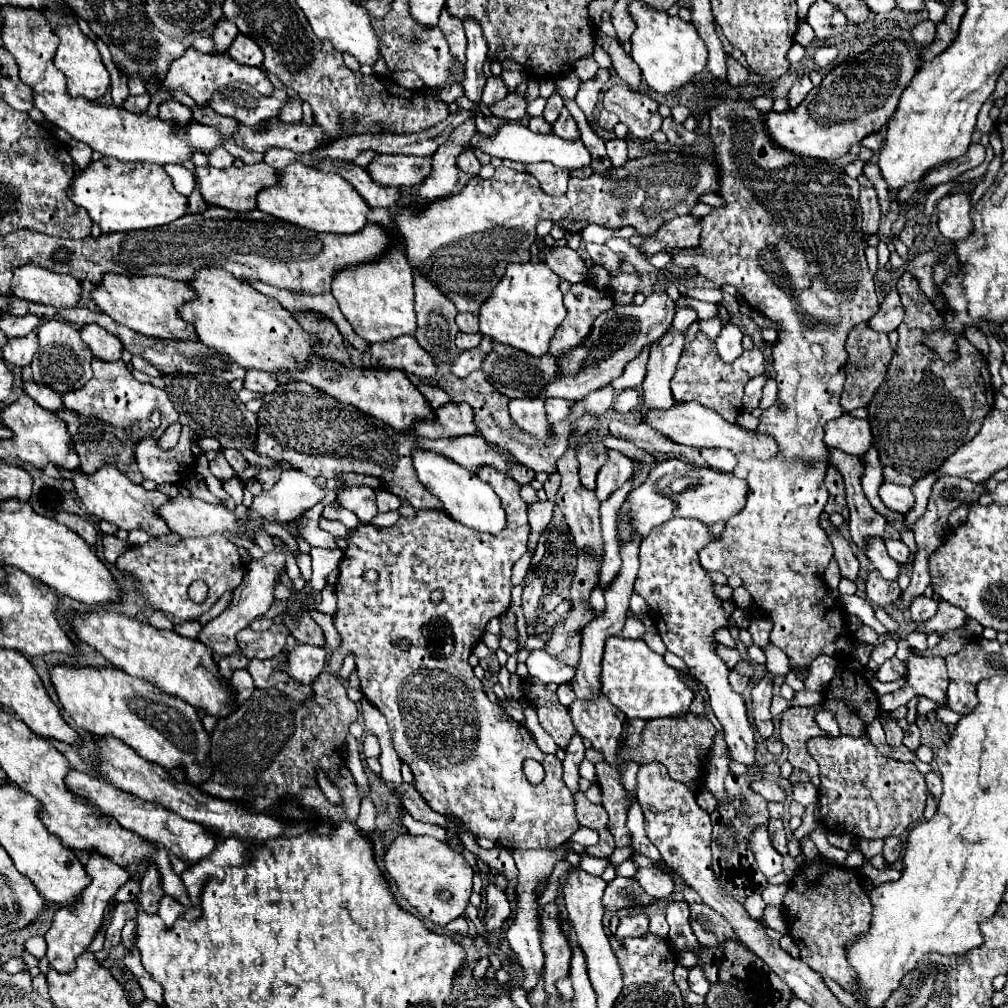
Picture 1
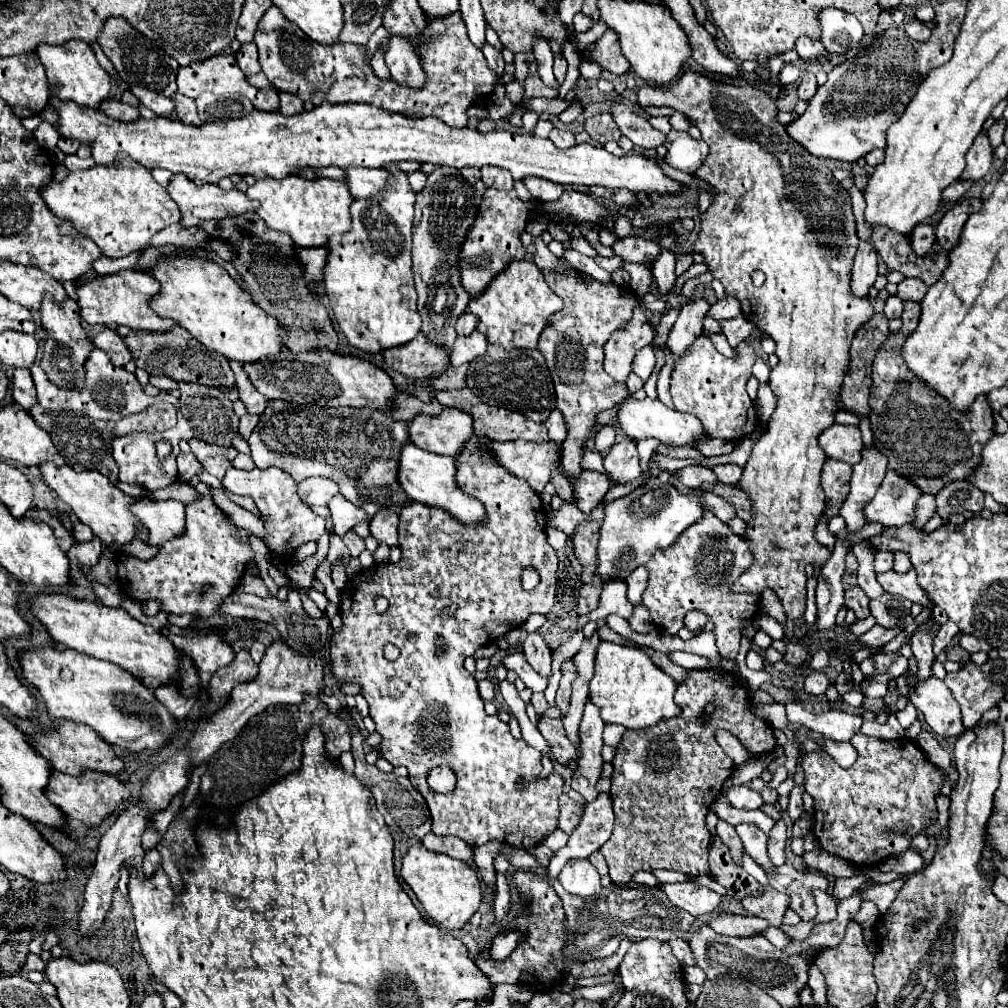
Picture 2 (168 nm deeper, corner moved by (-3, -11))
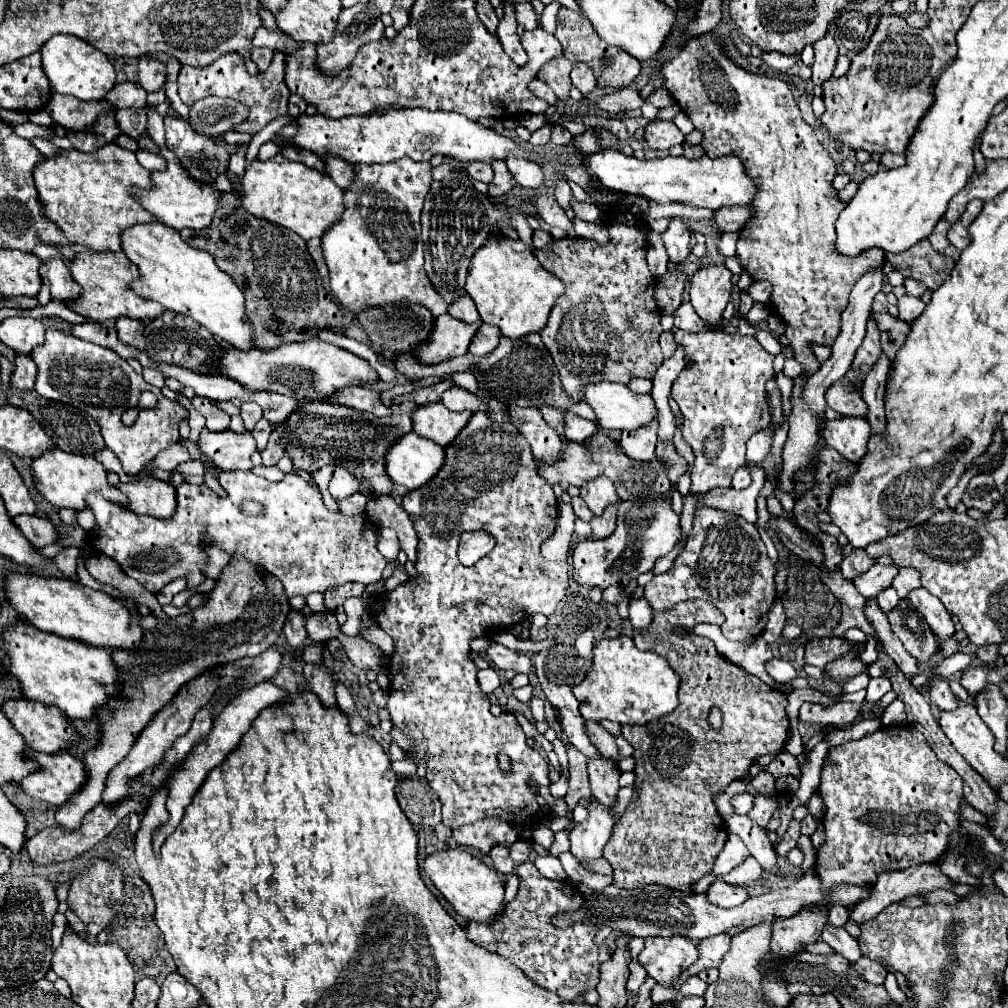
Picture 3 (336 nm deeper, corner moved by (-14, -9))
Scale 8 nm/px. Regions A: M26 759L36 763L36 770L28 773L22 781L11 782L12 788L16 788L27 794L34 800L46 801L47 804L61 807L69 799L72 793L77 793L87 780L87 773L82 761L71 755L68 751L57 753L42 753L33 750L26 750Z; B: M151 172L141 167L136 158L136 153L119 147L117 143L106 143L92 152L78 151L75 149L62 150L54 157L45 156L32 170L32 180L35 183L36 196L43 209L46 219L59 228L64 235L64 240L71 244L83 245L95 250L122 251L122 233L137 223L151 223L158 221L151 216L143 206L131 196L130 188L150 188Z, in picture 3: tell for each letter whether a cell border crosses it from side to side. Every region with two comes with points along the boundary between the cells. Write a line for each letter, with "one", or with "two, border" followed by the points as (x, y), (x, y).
A: one
B: one

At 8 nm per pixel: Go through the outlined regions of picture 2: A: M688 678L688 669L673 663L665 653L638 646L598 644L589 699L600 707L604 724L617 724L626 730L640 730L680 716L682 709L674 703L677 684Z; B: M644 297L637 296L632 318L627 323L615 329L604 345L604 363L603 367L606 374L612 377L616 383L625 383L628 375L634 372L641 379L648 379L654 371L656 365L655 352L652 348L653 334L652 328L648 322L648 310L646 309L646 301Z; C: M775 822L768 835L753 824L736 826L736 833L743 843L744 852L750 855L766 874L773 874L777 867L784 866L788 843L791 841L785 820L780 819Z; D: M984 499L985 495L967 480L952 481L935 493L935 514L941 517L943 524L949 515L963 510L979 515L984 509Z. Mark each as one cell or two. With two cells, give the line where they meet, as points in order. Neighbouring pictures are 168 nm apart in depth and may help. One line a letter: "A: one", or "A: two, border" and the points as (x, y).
A: two, border (646, 649), (646, 653), (676, 684)
B: two, border (651, 345), (642, 346), (634, 354), (630, 366), (633, 371)
C: two, border (768, 835), (766, 850), (771, 862), (776, 867)
D: one

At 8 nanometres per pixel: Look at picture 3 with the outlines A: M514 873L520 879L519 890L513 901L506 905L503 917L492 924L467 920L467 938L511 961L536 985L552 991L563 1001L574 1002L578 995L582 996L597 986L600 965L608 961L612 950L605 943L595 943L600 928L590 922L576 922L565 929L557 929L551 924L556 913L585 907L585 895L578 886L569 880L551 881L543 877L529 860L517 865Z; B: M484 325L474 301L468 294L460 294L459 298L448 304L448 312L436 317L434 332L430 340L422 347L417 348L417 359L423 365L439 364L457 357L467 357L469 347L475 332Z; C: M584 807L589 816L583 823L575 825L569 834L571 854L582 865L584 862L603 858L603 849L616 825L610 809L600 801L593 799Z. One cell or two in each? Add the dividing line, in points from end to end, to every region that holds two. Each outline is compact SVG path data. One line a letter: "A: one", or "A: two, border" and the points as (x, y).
A: one
B: two, border (448, 311), (453, 316), (467, 322), (480, 318)
C: one

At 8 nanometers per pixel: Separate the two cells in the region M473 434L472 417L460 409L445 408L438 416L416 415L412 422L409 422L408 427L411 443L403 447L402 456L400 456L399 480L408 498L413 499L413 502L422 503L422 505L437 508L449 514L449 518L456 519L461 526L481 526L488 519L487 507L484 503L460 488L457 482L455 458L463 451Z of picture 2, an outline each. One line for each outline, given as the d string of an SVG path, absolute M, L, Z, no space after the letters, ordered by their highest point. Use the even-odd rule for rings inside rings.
M445 408L438 416L416 415L408 427L413 445L453 458L460 455L473 434L472 417L455 408Z
M408 443L403 447L402 456L400 456L399 480L406 495L413 499L413 502L443 511L449 514L449 518L456 519L461 526L481 526L487 522L487 507L484 503L459 487L453 457L430 453Z

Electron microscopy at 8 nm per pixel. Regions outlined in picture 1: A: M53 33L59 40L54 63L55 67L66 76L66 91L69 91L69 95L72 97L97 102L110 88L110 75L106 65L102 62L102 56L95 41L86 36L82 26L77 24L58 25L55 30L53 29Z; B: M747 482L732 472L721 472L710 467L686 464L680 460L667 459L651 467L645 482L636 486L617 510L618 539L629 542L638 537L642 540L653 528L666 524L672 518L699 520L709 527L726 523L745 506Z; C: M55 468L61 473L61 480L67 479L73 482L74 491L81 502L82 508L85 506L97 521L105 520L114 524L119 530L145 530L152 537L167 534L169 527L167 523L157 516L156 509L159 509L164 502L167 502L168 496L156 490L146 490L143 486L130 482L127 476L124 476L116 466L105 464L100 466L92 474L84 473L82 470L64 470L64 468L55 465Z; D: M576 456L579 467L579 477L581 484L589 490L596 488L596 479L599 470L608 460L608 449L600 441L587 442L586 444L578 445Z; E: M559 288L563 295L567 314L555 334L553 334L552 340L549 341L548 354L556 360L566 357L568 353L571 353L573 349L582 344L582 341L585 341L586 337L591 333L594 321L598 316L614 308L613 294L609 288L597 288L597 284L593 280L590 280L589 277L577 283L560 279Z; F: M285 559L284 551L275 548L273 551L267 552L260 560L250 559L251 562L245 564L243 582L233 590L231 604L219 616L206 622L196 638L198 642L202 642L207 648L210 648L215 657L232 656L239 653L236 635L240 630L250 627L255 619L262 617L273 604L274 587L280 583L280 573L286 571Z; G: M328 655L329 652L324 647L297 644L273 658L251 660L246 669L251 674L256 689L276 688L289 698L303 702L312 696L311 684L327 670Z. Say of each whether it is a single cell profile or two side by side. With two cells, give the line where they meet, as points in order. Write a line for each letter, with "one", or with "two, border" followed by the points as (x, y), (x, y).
A: one
B: one
C: one
D: one
E: one
F: one
G: two, border (286, 651), (284, 660), (276, 667), (298, 683), (310, 686)

